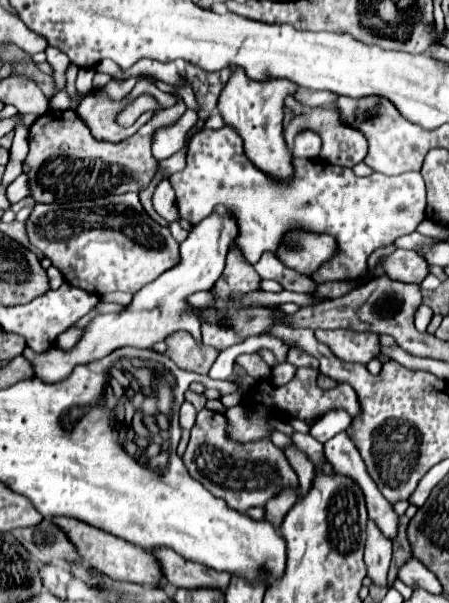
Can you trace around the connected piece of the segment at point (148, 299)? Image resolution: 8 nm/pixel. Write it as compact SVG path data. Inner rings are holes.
M217 207L213 215L205 217L201 223L195 223L189 231L189 237L181 243L181 263L175 265L173 269L165 271L159 279L153 283L145 285L141 291L133 295L133 301L119 313L109 313L109 315L99 315L95 317L81 341L69 349L61 351L57 347L45 351L45 353L33 353L29 347L23 351L23 357L27 357L33 367L35 375L43 379L45 383L57 383L65 379L75 365L79 363L91 363L97 361L111 351L133 345L133 347L151 347L157 341L163 341L167 335L173 331L185 329L193 335L193 339L201 345L201 323L195 319L191 313L191 307L187 305L187 297L195 291L205 291L211 289L213 283L221 277L225 269L225 257L229 251L229 245L237 237L237 223L233 215L225 211L225 207Z

